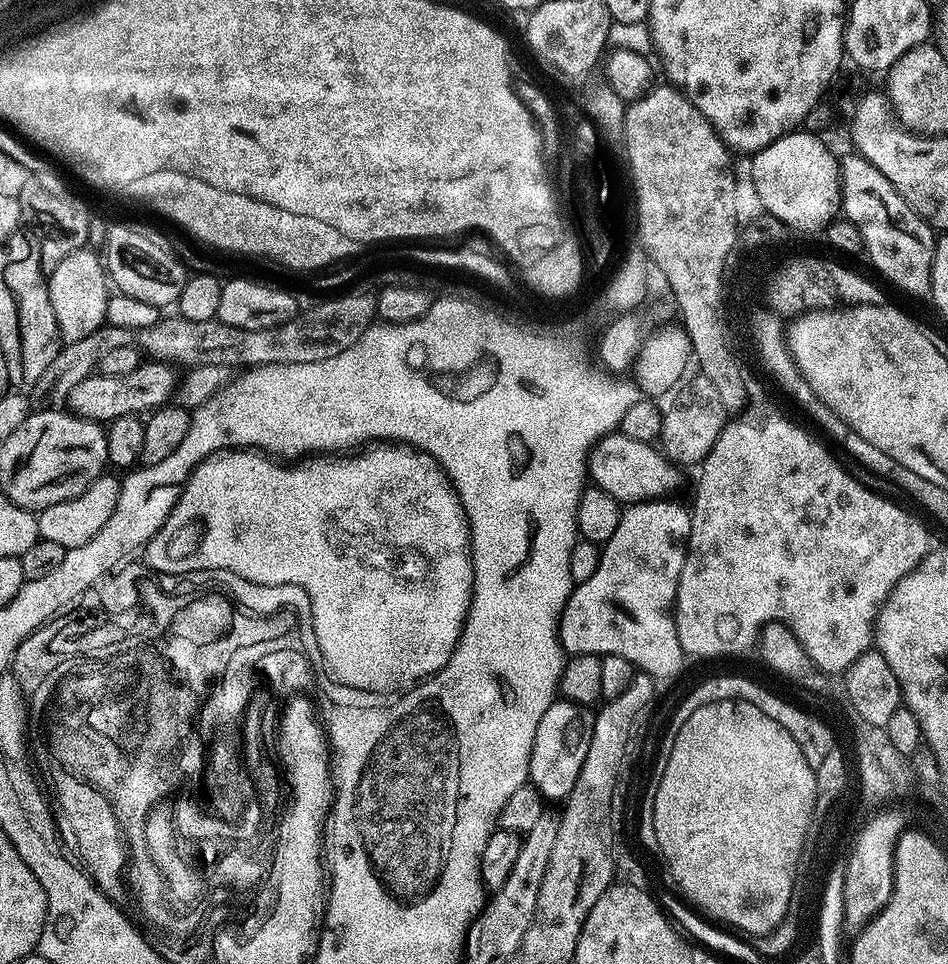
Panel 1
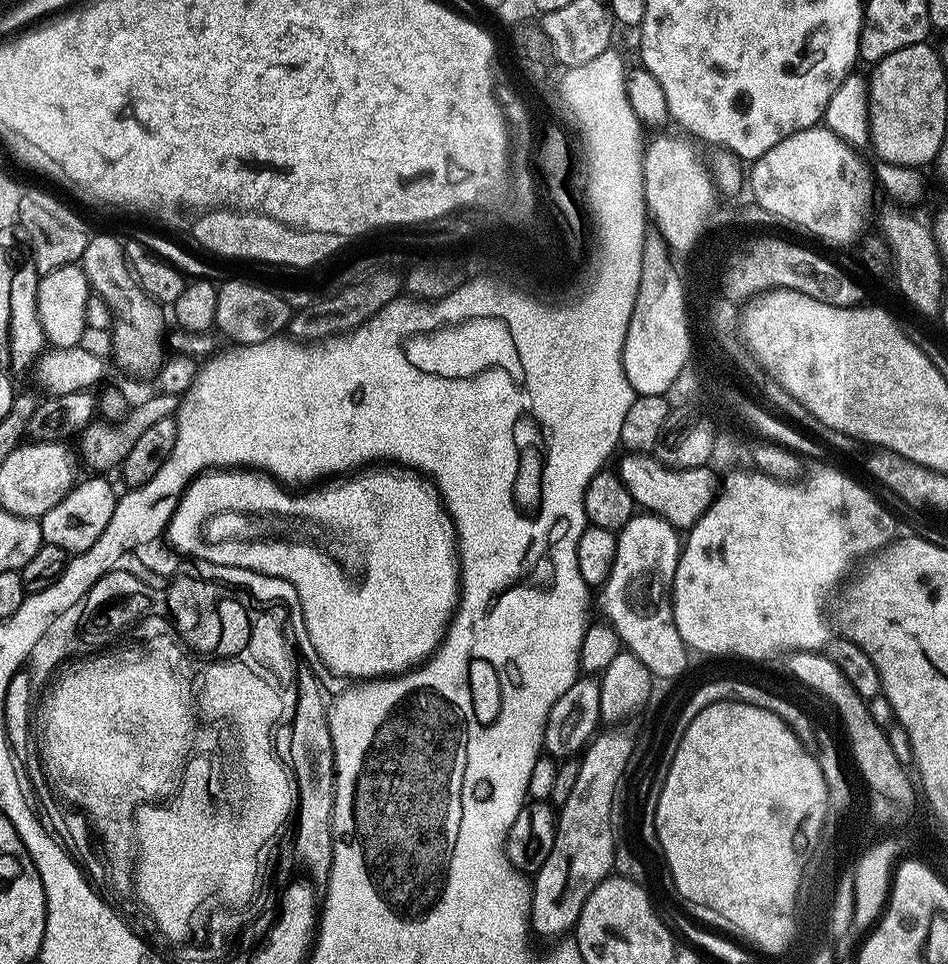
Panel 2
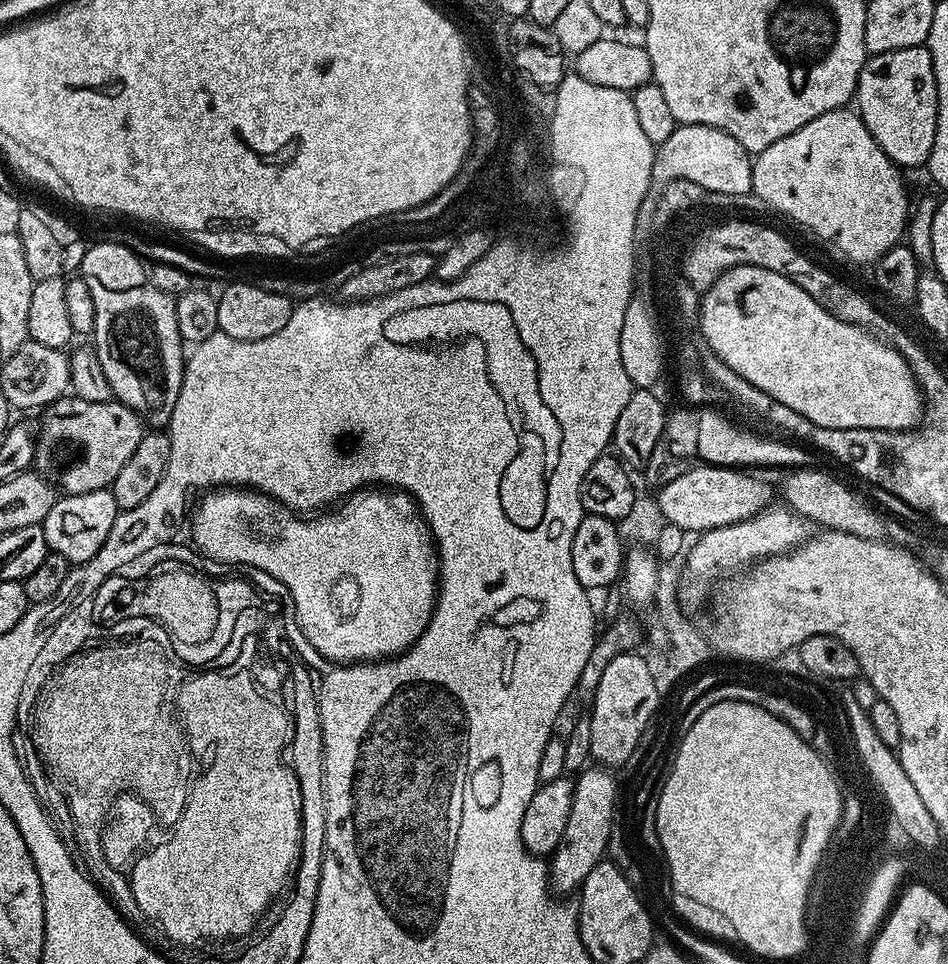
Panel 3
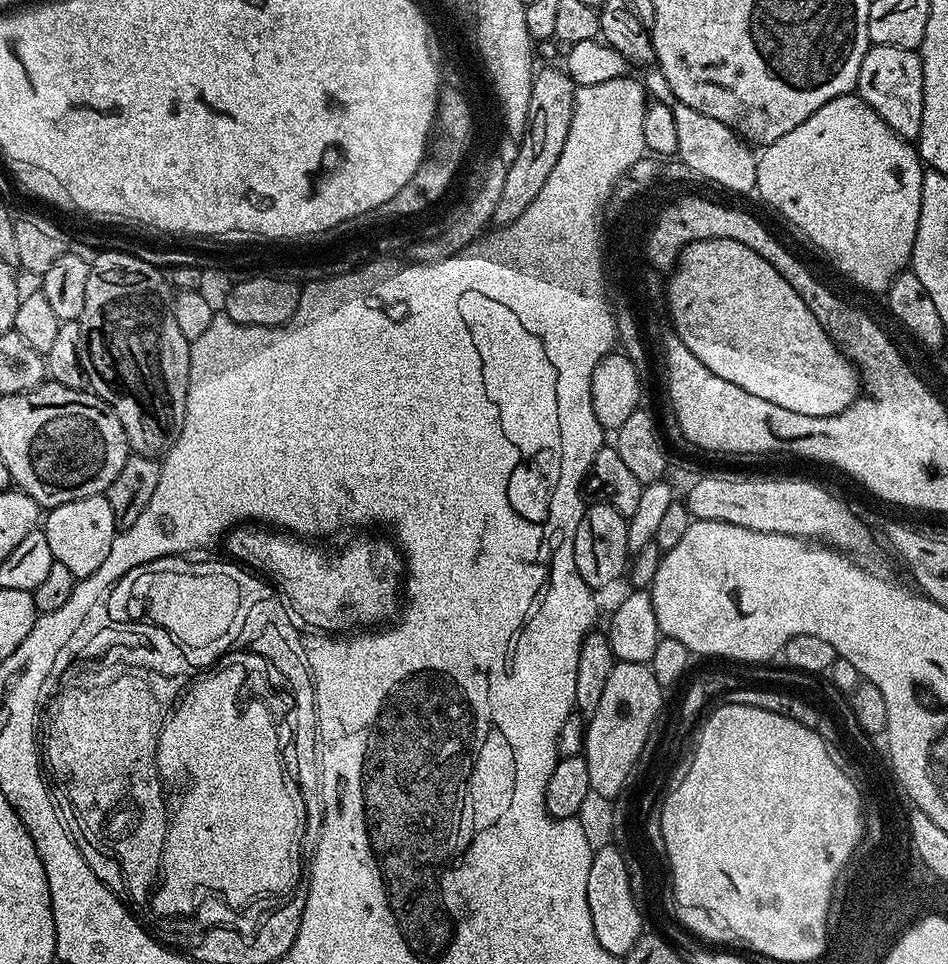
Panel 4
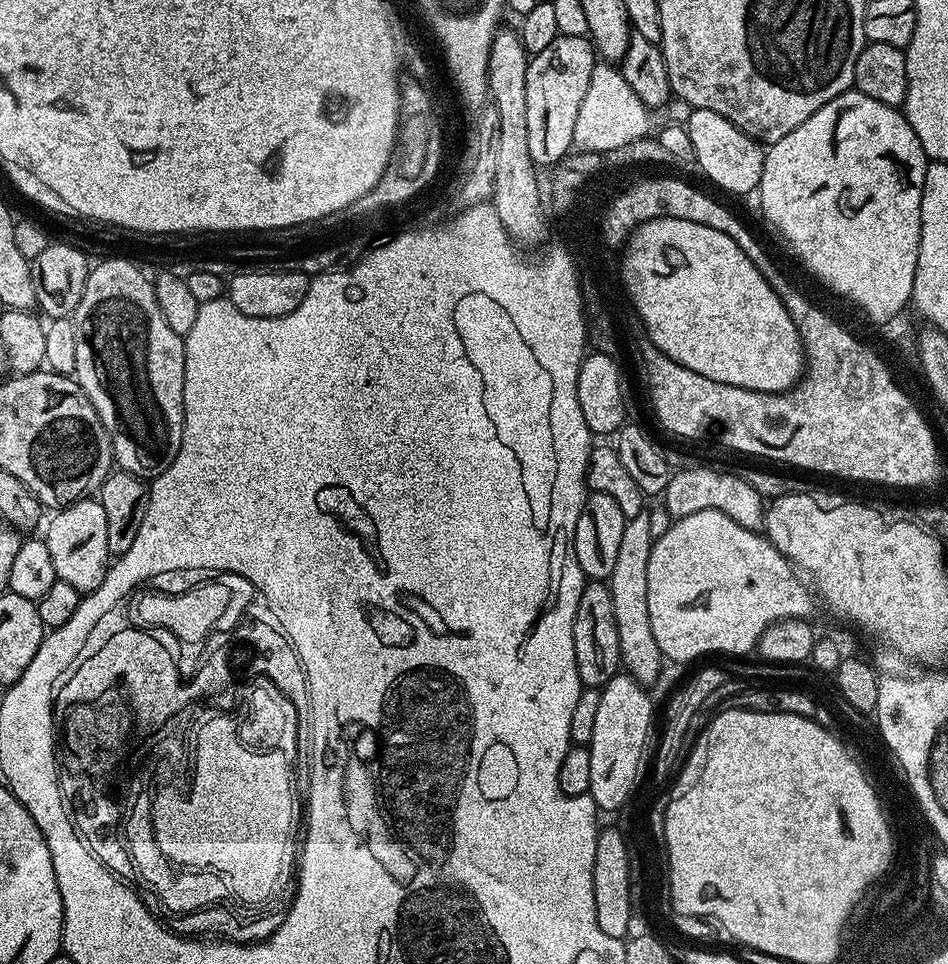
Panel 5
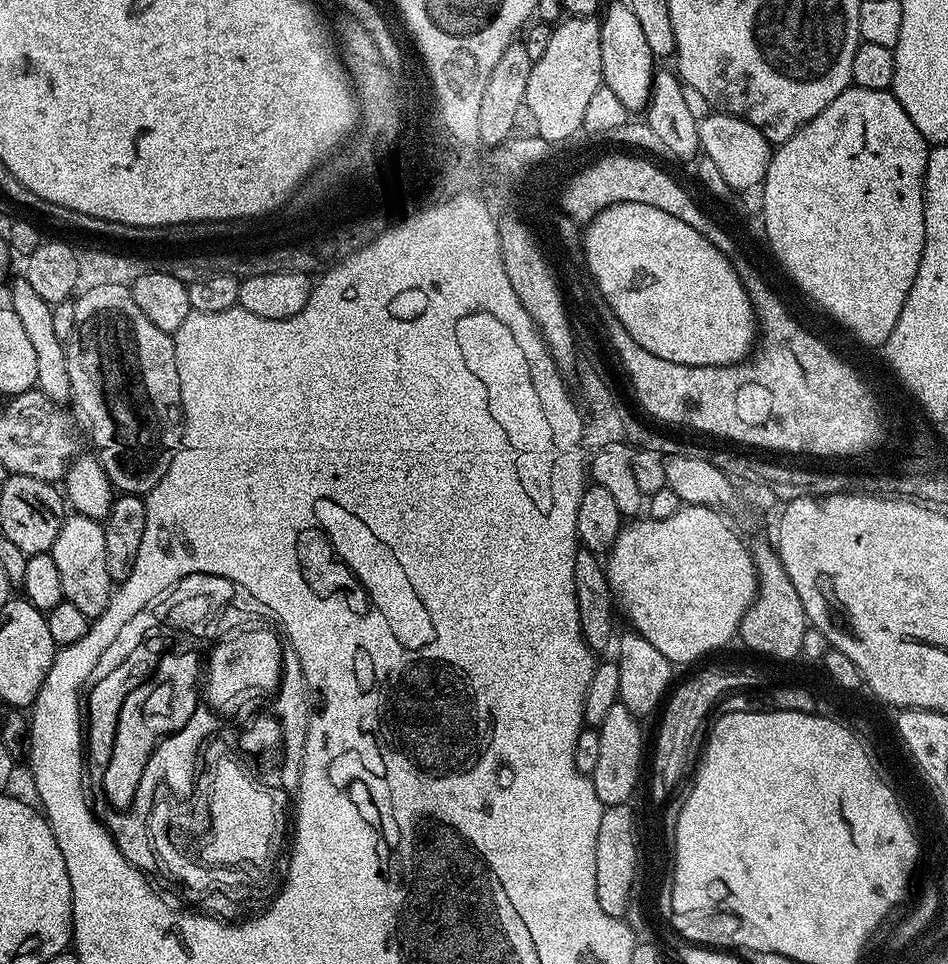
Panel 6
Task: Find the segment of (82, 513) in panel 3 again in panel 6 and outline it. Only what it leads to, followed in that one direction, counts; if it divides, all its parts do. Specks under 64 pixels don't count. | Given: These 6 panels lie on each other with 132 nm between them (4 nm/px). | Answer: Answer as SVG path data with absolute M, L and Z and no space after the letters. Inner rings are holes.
M72 514L65 519L58 538L54 538L51 551L58 565L58 574L62 577L62 590L65 600L74 602L82 614L90 618L98 617L110 602L114 591L114 582L106 570L106 538L101 521L91 520L88 516Z

